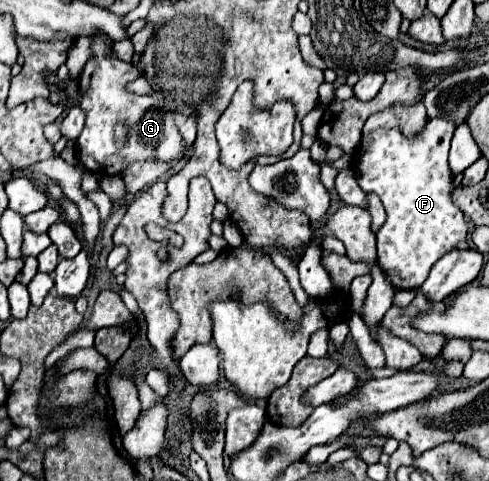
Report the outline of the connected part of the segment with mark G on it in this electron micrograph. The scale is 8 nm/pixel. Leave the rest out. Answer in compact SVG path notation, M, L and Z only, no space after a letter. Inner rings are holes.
M92 36L92 58L86 62L80 78L80 108L86 112L86 124L82 134L78 136L78 156L86 170L104 176L116 176L124 168L124 164L132 162L164 162L174 164L184 158L188 150L180 130L174 120L178 116L176 110L164 110L166 102L162 94L136 94L126 88L126 84L134 82L142 76L142 70L130 62L122 62L114 50L112 40L106 36ZM136 98L152 98L152 108ZM122 124L128 130L128 138L124 146L114 142L114 130Z

